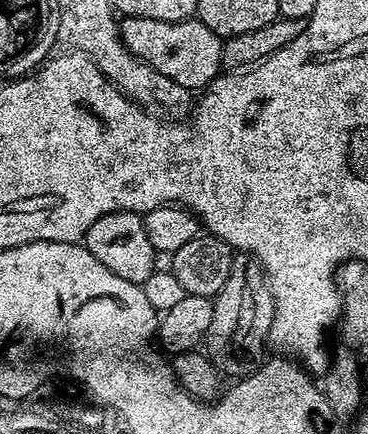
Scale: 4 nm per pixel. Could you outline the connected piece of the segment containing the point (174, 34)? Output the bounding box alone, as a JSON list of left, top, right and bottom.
[120,17,222,92]

